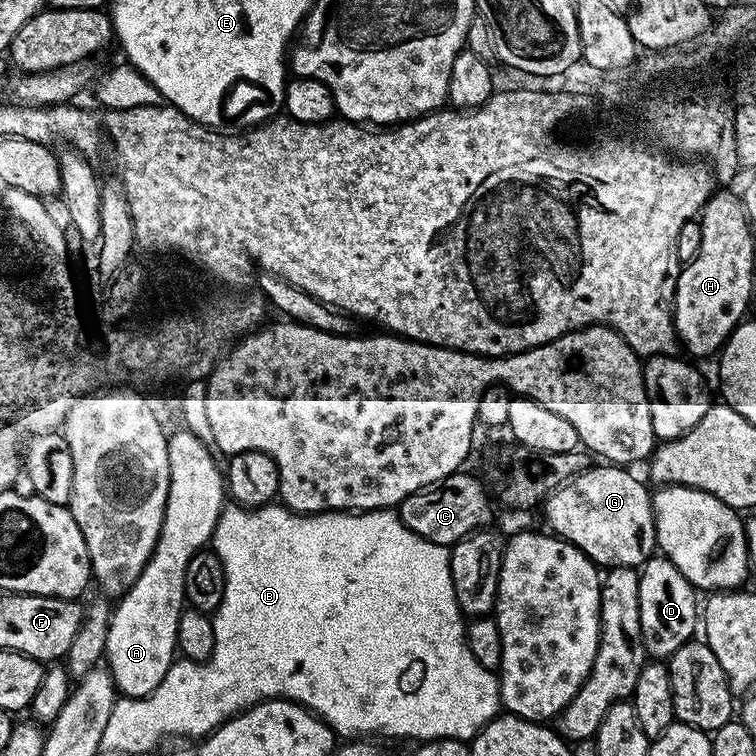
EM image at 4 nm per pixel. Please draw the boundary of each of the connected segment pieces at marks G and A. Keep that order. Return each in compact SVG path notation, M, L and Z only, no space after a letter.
M600 467L604 468L587 468L544 501L542 511L548 519L547 527L585 552L597 566L639 569L657 551L652 492L647 483L631 476L627 467Z
M191 430L183 431L172 434L168 439L170 486L162 530L158 534L154 554L146 562L142 574L138 574L138 582L130 586L130 590L124 593L122 599L112 609L110 634L106 642L106 667L112 674L112 681L116 683L116 690L120 696L149 696L158 686L158 682L162 682L162 678L166 678L172 669L174 657L178 652L176 647L178 618L186 607L184 599L186 566L190 558L194 558L194 554L211 541L212 535L216 533L218 518L226 507L226 476L221 465L219 468L205 441L197 438Z

